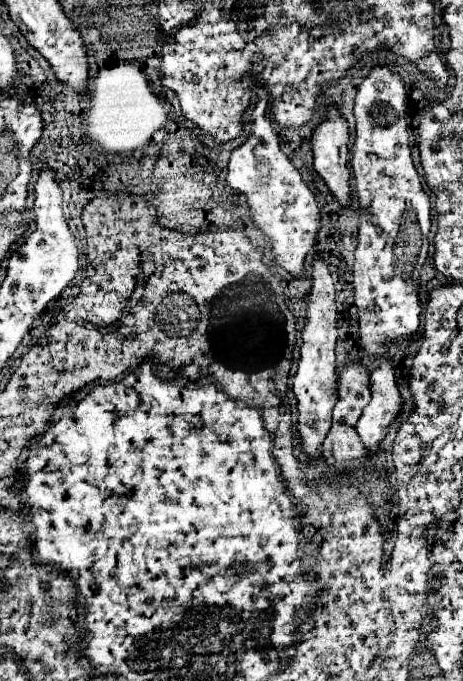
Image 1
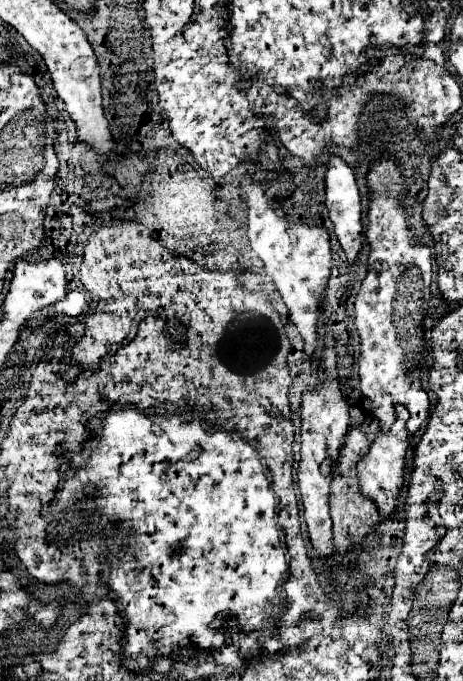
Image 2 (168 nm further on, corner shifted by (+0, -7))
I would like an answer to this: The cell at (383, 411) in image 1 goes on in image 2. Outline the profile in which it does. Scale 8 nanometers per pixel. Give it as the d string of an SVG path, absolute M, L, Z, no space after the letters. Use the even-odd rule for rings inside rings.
M397 405L397 421L393 423L389 433L379 433L379 437L373 441L371 449L367 455L363 455L357 463L359 469L359 479L361 479L361 489L363 495L373 499L375 505L379 507L379 513L387 519L391 513L397 509L397 497L405 481L405 453L409 447L409 437L405 431L405 423L409 419L409 411L403 405Z

